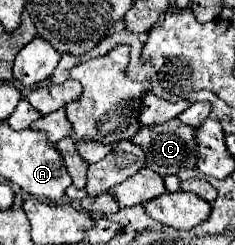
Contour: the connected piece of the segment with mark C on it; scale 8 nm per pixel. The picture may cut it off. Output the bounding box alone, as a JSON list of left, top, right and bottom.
[132,118,196,176]

